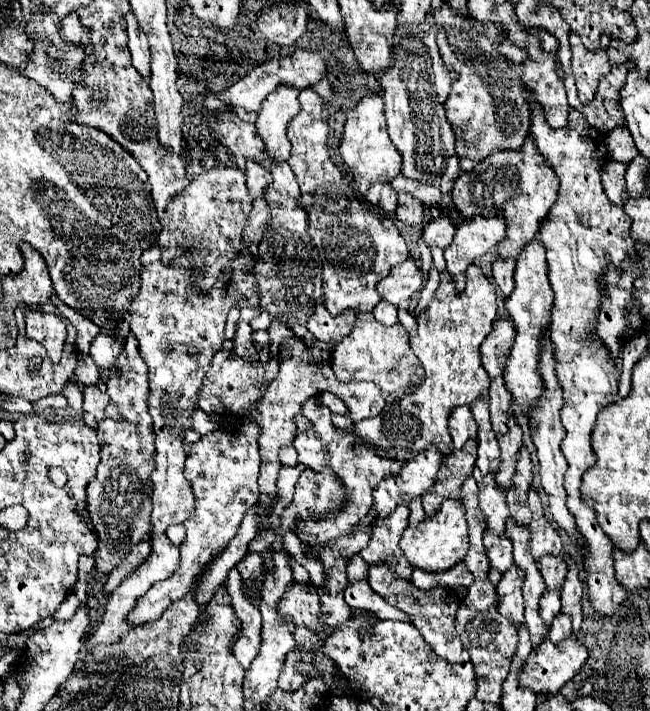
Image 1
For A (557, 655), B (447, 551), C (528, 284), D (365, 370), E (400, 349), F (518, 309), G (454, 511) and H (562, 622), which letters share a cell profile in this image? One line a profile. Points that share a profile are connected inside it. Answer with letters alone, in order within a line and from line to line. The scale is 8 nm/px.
A
B G
C F
D E
H

